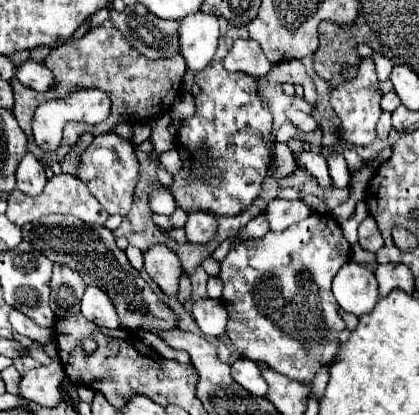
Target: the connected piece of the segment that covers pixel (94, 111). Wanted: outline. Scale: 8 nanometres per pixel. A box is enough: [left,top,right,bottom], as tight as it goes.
[33,88,111,152]

